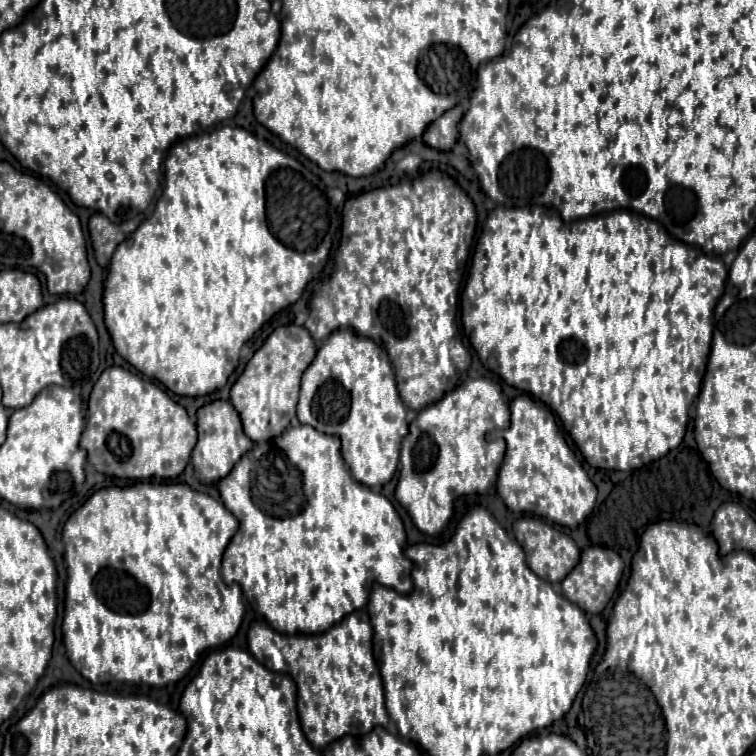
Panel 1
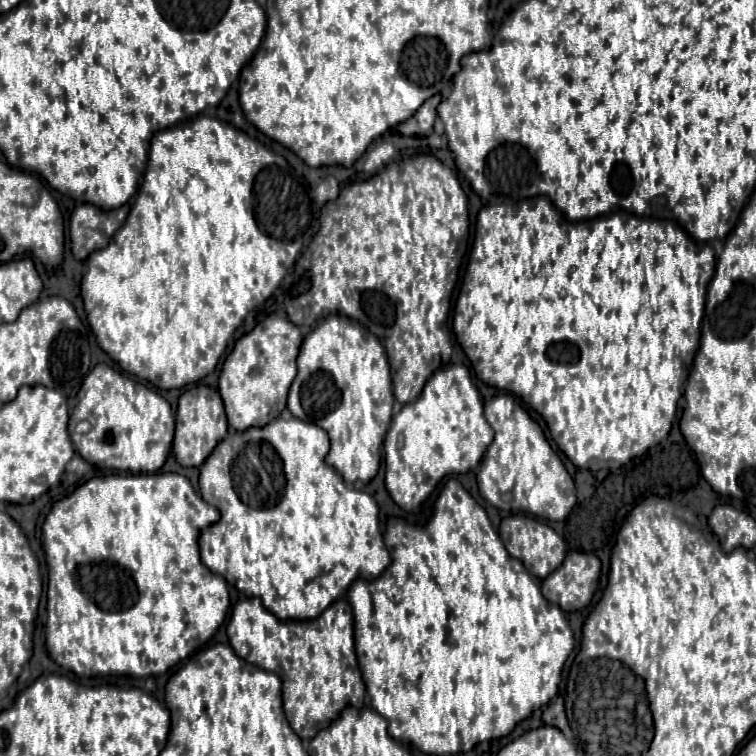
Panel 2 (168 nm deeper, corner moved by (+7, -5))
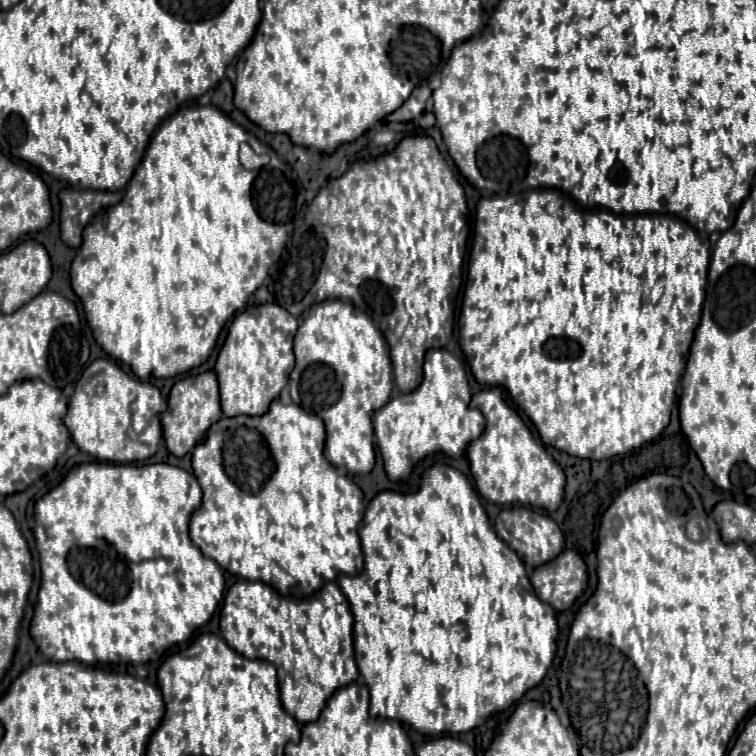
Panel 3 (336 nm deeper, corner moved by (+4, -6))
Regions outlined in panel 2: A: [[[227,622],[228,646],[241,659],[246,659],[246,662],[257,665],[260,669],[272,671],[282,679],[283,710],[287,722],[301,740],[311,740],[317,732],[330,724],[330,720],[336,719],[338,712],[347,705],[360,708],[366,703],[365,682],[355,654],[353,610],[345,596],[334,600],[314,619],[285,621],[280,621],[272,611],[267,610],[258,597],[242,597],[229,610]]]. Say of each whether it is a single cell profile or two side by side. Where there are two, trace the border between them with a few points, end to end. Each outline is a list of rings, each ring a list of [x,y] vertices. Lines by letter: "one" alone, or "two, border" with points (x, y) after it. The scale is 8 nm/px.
A: one

